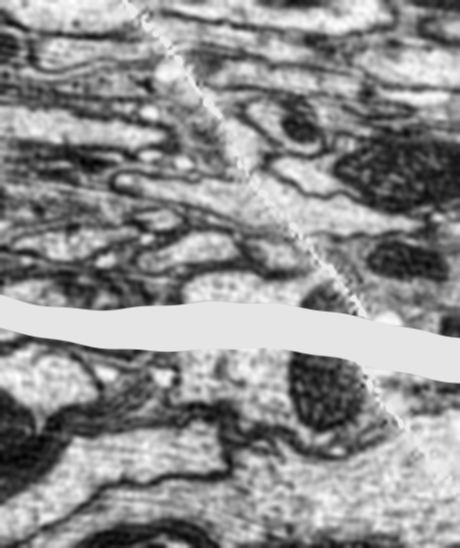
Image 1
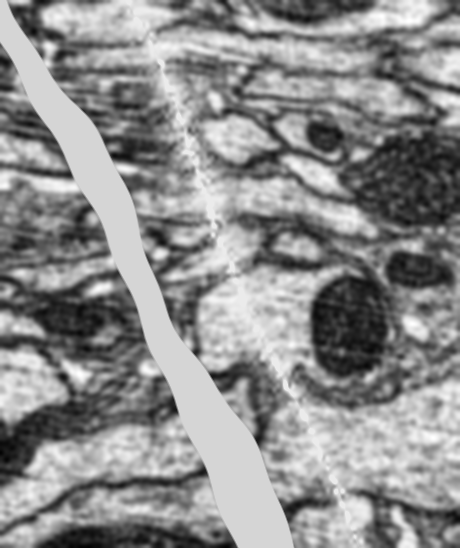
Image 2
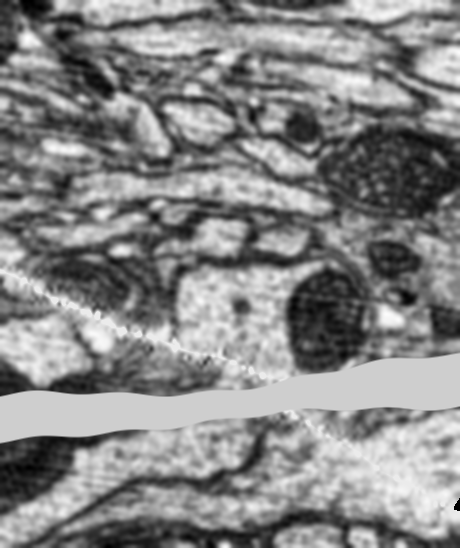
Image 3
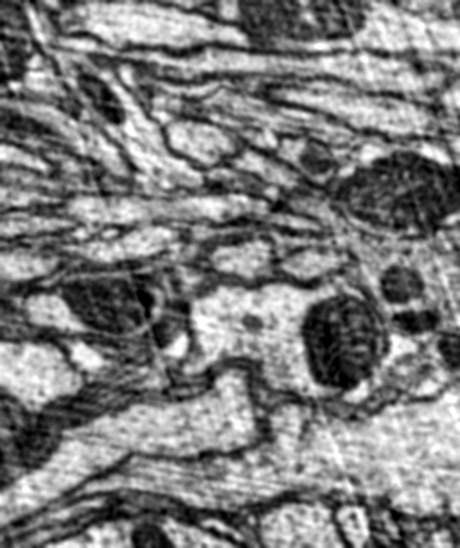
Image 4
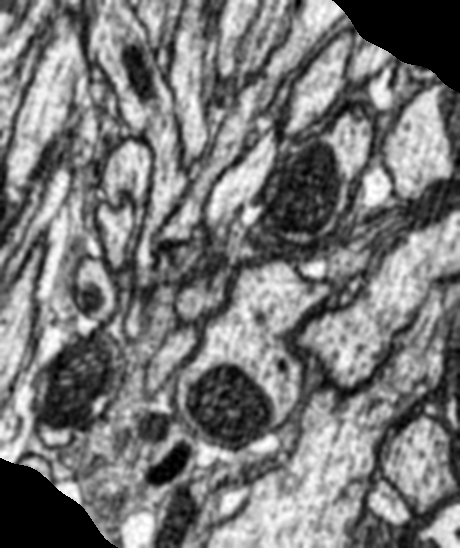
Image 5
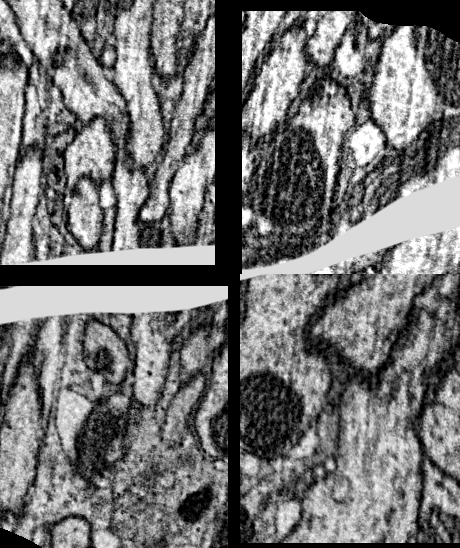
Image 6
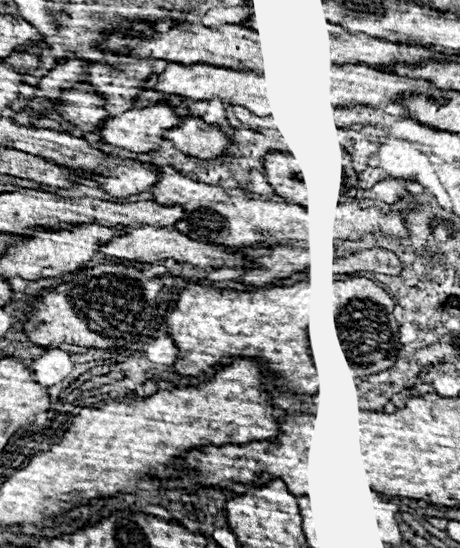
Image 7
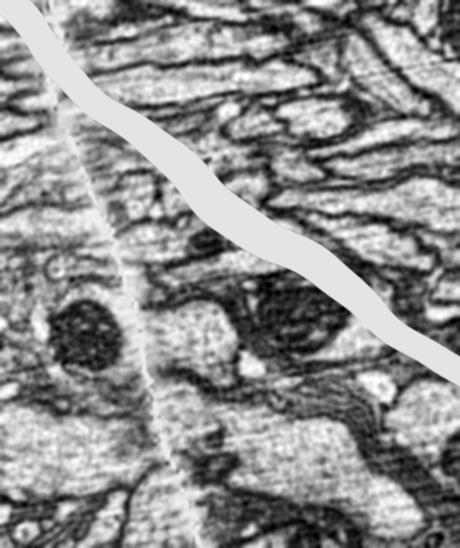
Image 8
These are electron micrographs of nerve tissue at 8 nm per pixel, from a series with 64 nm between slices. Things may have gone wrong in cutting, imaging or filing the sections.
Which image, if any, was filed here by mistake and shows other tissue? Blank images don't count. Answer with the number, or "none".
none

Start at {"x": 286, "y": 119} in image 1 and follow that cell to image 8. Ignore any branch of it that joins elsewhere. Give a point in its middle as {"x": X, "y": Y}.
{"x": 129, "y": 202}

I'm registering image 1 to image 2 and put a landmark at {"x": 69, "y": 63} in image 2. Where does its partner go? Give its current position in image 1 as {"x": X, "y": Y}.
{"x": 60, "y": 54}

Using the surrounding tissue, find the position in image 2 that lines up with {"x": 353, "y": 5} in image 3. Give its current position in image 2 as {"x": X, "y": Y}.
{"x": 385, "y": 13}

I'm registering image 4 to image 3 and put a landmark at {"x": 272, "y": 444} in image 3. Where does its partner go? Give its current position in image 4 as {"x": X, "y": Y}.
{"x": 263, "y": 427}

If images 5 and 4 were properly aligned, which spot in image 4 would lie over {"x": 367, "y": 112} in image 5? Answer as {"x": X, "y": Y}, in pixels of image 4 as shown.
{"x": 21, "y": 315}

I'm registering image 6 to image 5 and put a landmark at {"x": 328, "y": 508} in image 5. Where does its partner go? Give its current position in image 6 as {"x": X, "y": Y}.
{"x": 387, "y": 510}

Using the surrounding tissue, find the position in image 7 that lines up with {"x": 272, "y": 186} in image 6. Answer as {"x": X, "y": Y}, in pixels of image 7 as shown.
{"x": 110, "y": 286}

